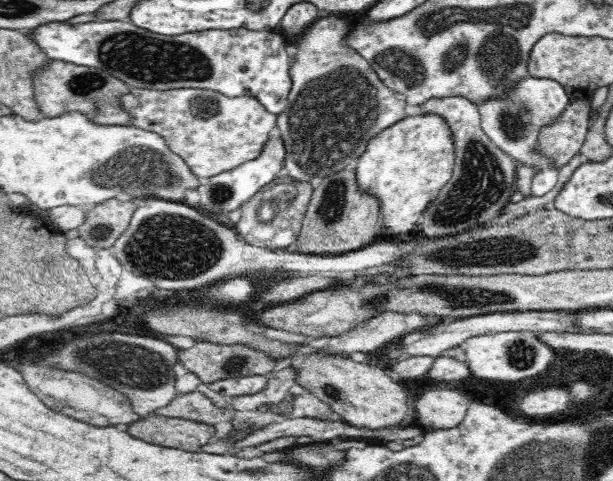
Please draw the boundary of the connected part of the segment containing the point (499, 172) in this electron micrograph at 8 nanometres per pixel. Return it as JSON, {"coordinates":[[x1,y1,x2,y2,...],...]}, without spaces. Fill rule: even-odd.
{"coordinates":[[460,96,433,99,420,105,424,114,438,113,448,119,454,131,456,158,452,178,422,214,415,235,431,240,450,237,504,219,504,208,515,190,518,164,483,131,478,106]]}

